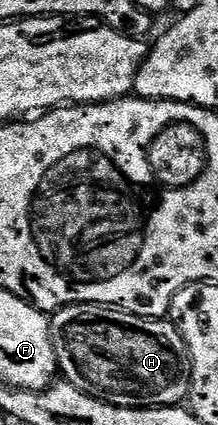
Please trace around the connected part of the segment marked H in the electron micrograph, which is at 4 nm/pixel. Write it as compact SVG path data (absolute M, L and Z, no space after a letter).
M68 304L52 313L49 333L60 375L96 400L128 408L168 408L180 405L189 395L189 351L181 331L168 319L130 316L100 304Z

